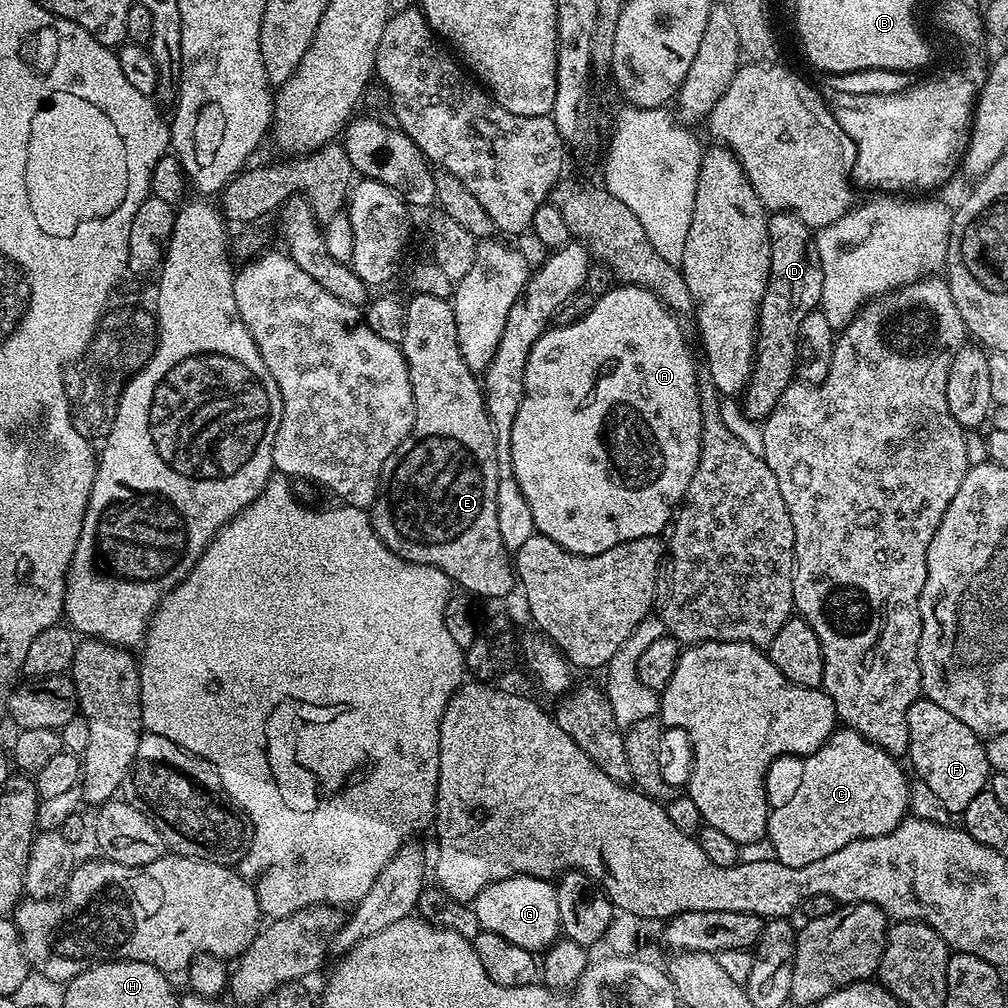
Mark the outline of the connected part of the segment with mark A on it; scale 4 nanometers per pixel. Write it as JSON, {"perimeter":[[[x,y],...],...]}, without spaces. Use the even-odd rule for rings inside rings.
{"perimeter":[[[615,286],[603,297],[597,299],[596,305],[590,310],[590,314],[586,314],[578,322],[573,324],[561,324],[559,326],[549,327],[547,332],[542,334],[542,338],[538,338],[538,342],[534,342],[534,346],[530,350],[530,358],[526,362],[526,374],[524,375],[524,397],[522,398],[522,406],[518,406],[518,418],[514,418],[514,430],[512,431],[512,461],[514,462],[514,474],[518,486],[522,490],[522,494],[526,498],[526,502],[530,506],[530,514],[534,514],[534,526],[537,533],[546,538],[550,538],[567,550],[579,556],[593,556],[594,554],[602,554],[606,550],[610,550],[619,544],[625,544],[631,540],[638,538],[646,538],[647,536],[659,537],[660,531],[667,529],[673,523],[674,513],[681,507],[682,501],[688,495],[688,487],[696,473],[696,467],[700,458],[700,435],[702,434],[702,414],[700,413],[700,395],[698,394],[698,386],[700,380],[696,376],[696,360],[692,357],[692,348],[688,345],[688,340],[684,337],[684,328],[679,324],[677,313],[670,311],[653,292],[645,288],[634,288],[631,286]]]}

